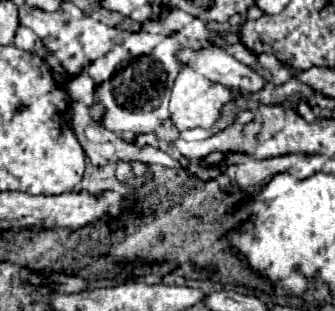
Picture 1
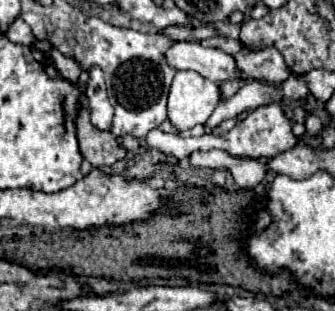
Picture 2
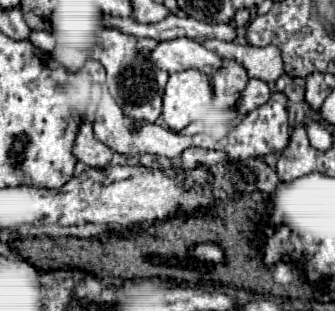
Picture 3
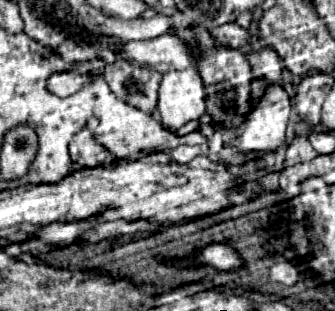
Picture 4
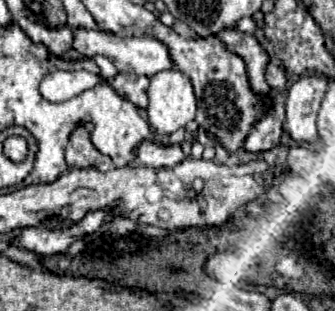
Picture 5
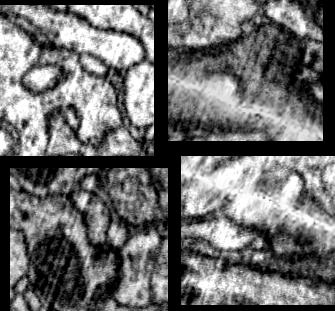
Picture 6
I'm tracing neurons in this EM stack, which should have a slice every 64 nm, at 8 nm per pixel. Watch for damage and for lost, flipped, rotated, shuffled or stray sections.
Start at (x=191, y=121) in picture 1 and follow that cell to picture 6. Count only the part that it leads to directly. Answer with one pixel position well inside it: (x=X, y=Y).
(x=148, y=88)

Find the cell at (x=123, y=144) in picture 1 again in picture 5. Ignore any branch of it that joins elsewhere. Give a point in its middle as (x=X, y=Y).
(x=80, y=153)

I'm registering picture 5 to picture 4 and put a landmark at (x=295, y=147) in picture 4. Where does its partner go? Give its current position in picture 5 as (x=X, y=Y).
(x=291, y=153)

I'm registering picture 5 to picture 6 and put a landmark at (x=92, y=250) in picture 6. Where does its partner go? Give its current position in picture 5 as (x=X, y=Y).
(x=255, y=92)

